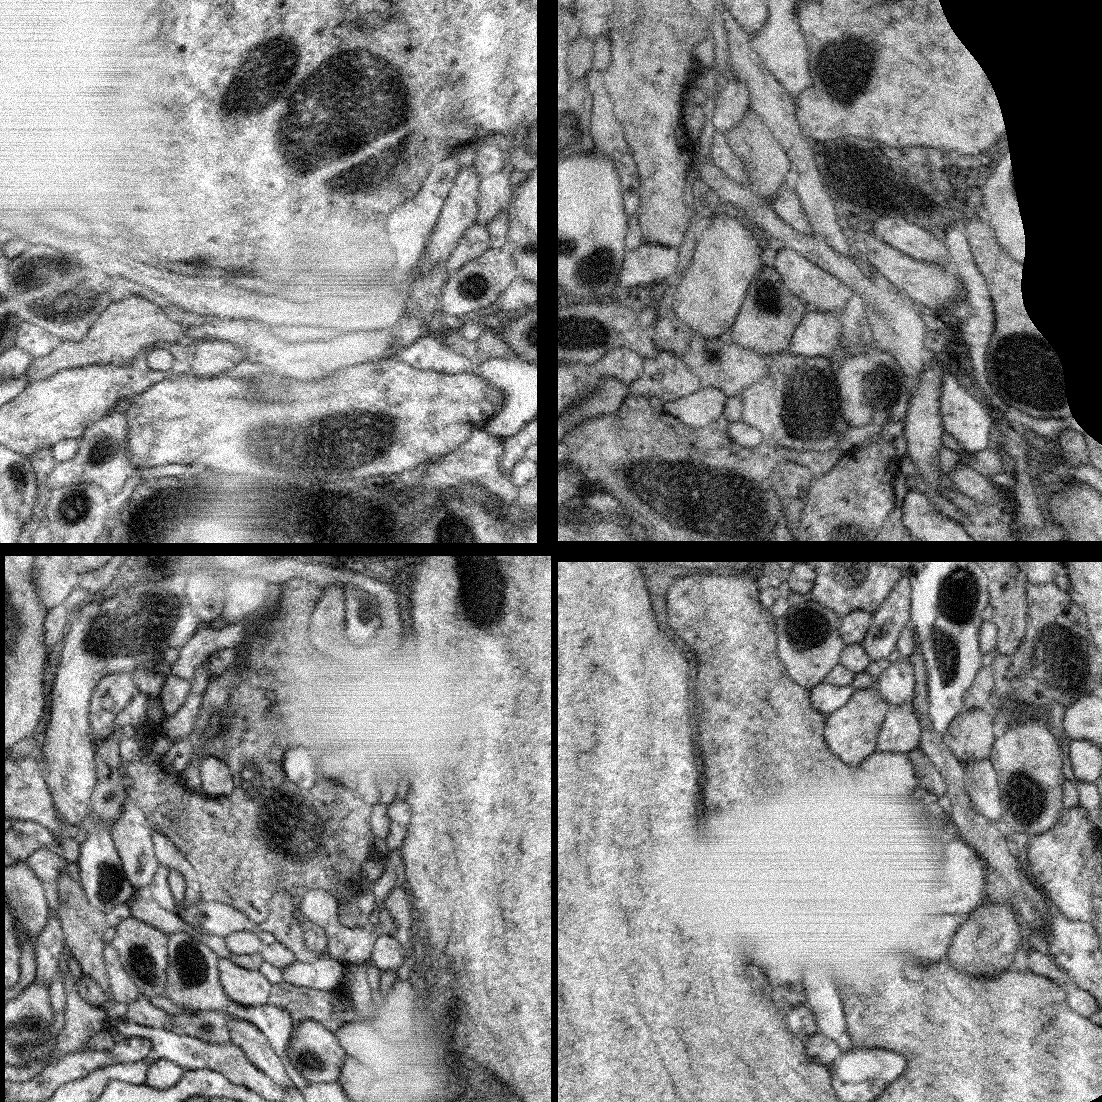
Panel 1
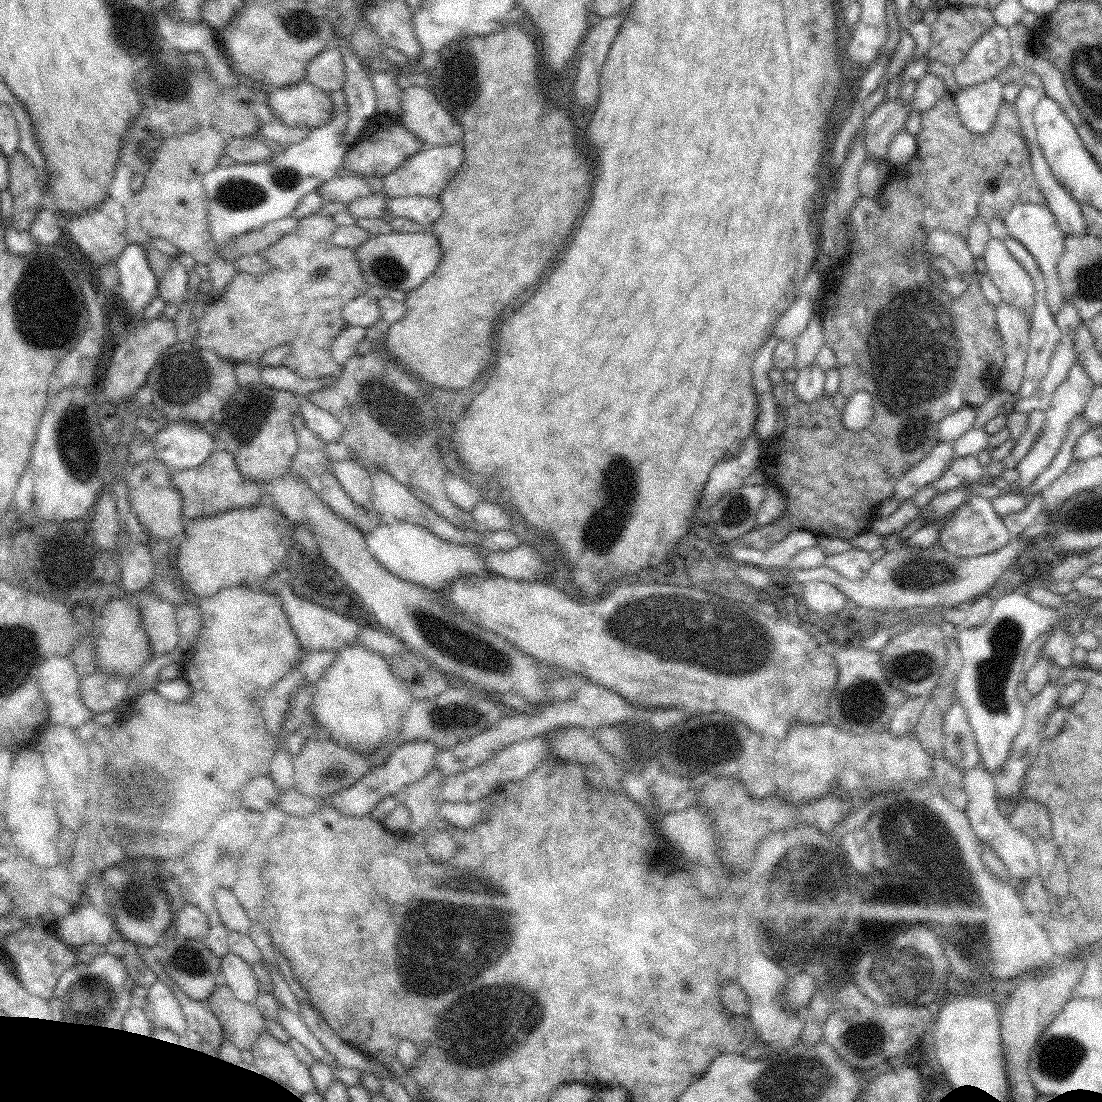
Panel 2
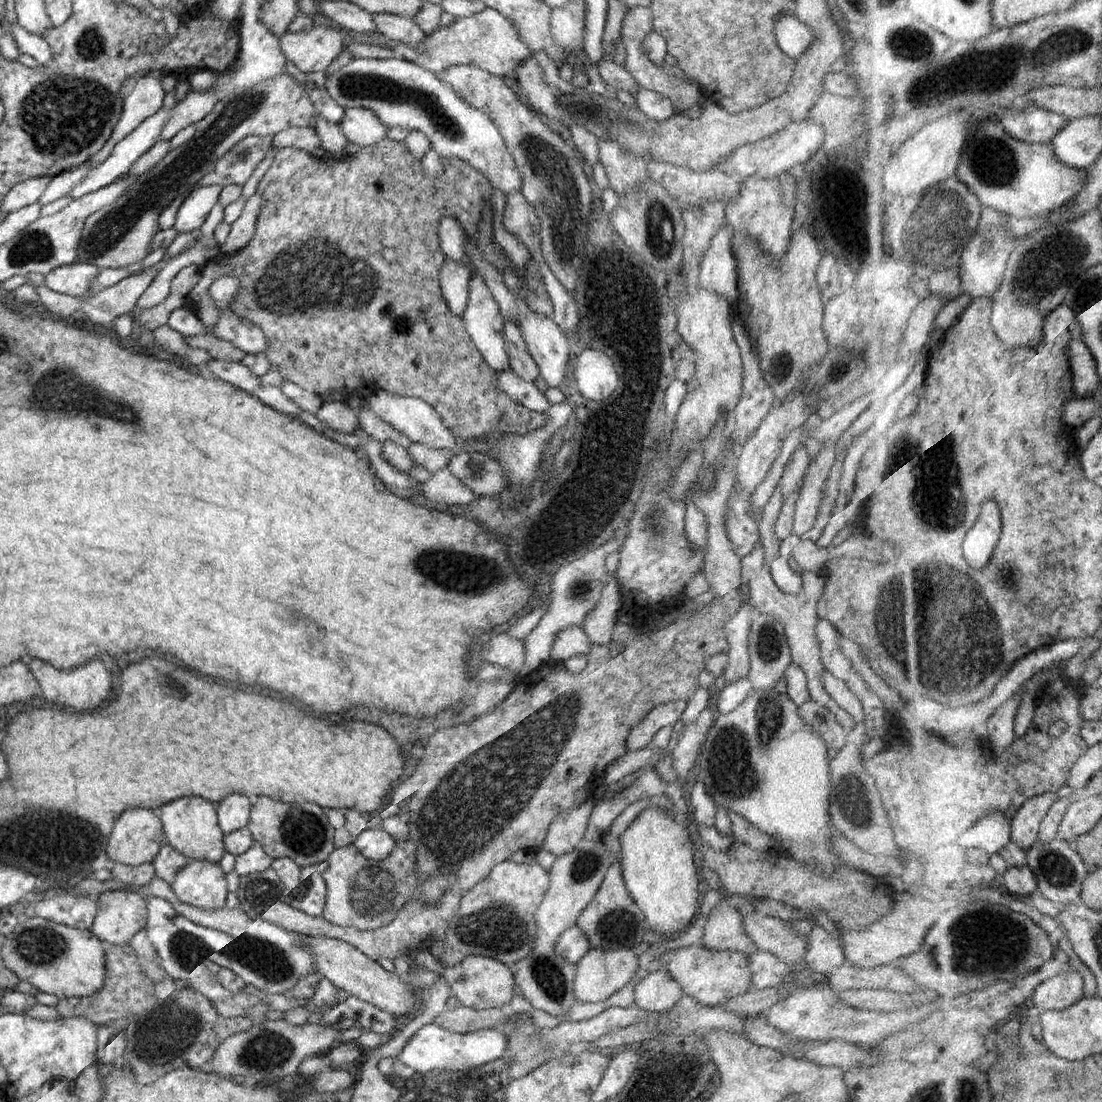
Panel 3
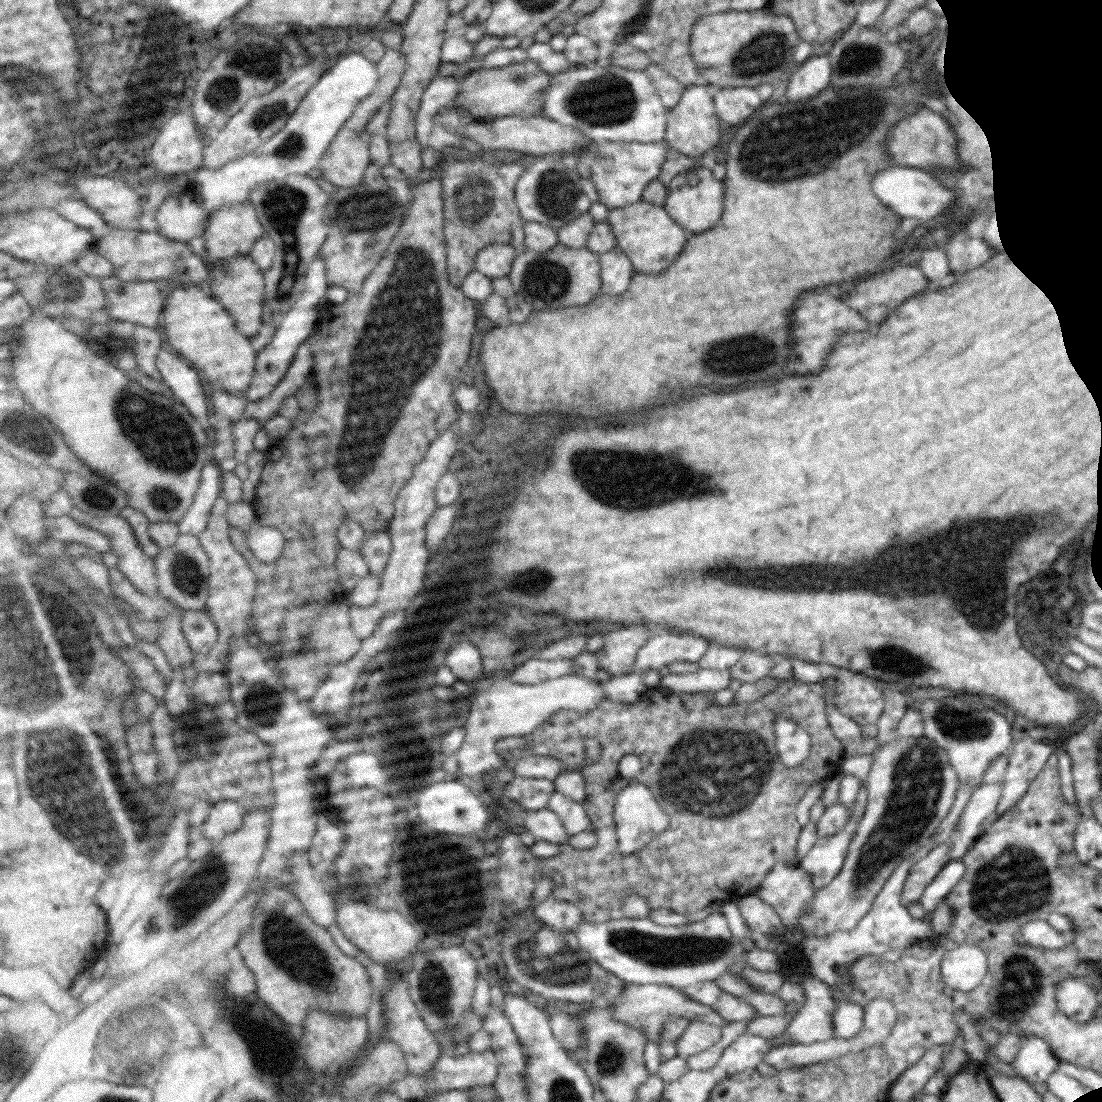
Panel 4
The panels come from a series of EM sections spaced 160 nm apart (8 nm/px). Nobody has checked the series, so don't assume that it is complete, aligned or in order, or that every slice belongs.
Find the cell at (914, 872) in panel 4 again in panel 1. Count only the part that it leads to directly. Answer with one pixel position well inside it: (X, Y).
(142, 1010)

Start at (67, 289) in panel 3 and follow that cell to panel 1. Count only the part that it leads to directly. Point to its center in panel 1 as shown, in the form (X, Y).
(355, 1076)

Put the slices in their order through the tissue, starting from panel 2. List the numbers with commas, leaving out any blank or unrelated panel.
2, 1, 3, 4

